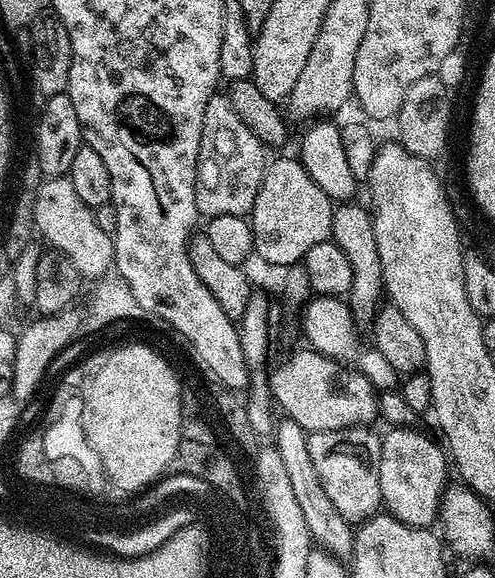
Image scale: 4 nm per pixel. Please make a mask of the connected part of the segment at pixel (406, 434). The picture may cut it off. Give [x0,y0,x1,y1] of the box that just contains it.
[379,427,451,529]

